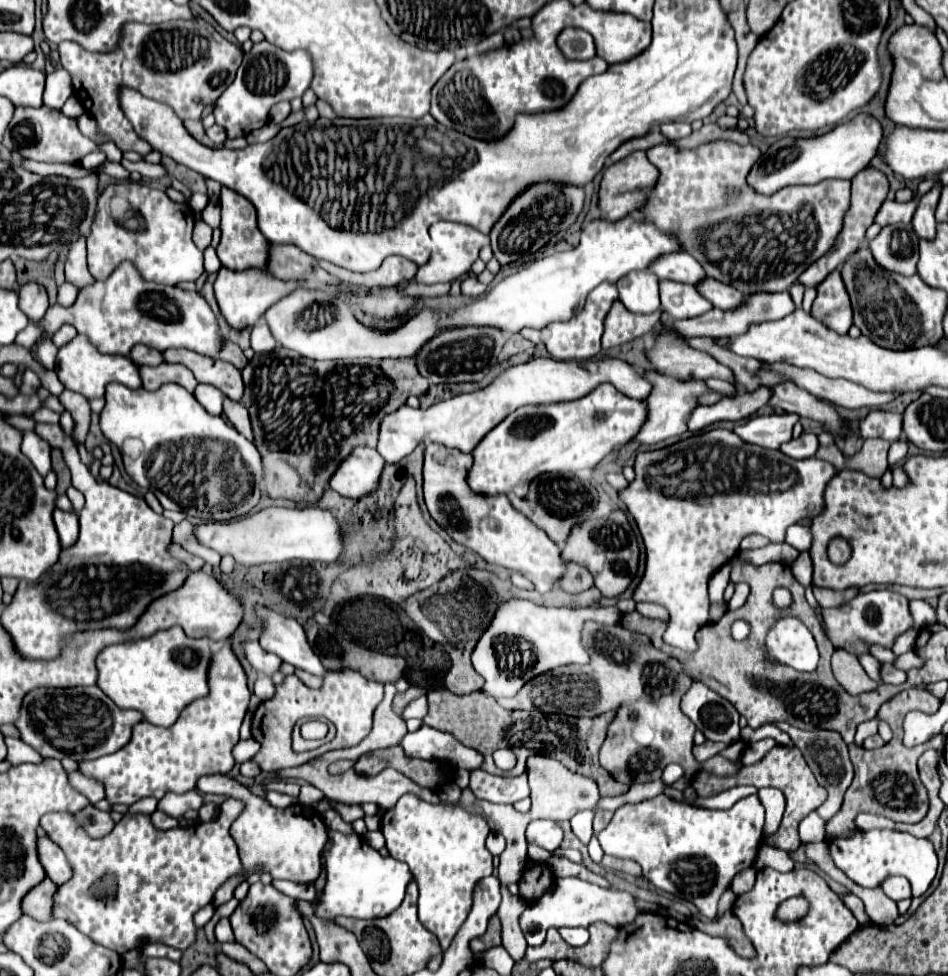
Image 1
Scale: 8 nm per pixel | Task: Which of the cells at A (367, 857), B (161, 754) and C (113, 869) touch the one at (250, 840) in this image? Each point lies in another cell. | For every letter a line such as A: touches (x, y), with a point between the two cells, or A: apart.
A: touches (325, 848)
B: touches (208, 774)
C: touches (232, 837)

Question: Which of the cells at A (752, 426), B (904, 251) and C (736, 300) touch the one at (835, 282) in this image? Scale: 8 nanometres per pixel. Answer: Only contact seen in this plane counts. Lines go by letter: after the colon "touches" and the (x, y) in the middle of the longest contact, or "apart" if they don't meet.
A: apart
B: apart
C: apart

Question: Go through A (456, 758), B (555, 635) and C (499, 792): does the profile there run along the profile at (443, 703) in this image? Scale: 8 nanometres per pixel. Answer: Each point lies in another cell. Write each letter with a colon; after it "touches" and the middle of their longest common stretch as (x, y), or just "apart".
A: touches (458, 740)
B: touches (488, 696)
C: touches (499, 774)

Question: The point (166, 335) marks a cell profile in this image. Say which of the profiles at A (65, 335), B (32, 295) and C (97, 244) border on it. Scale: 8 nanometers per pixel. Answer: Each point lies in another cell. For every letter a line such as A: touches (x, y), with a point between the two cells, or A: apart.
A: touches (58, 329)
B: touches (44, 316)
C: touches (138, 272)

